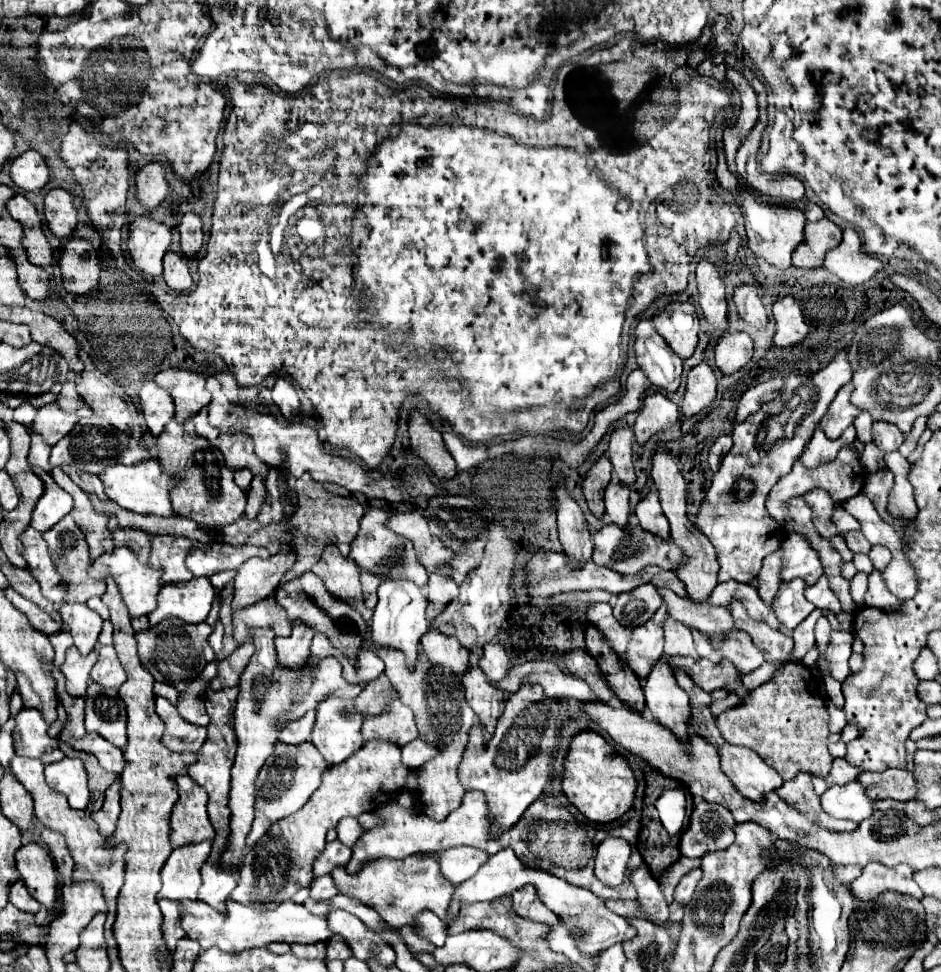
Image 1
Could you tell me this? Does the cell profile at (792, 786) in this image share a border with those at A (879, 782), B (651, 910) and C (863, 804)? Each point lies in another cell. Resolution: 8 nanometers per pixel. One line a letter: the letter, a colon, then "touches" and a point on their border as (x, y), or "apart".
A: apart
B: apart
C: touches (832, 816)

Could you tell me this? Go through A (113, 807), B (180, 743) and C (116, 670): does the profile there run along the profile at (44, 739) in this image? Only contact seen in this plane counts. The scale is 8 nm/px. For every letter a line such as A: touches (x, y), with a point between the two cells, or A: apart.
A: apart
B: apart
C: apart

